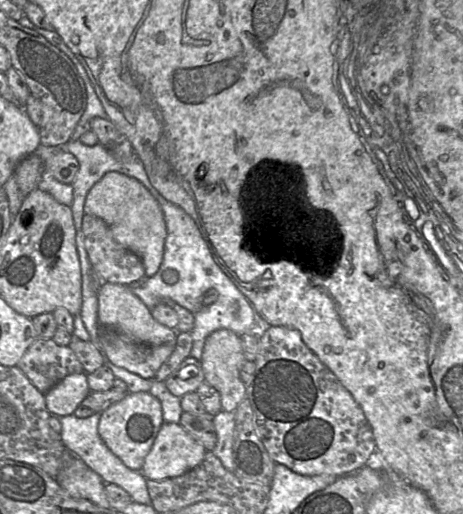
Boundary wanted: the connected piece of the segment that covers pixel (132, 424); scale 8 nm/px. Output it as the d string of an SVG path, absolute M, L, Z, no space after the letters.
M149 392L128 393L124 399L111 405L100 414L98 433L106 446L128 468L141 471L158 431L163 424L160 401Z

